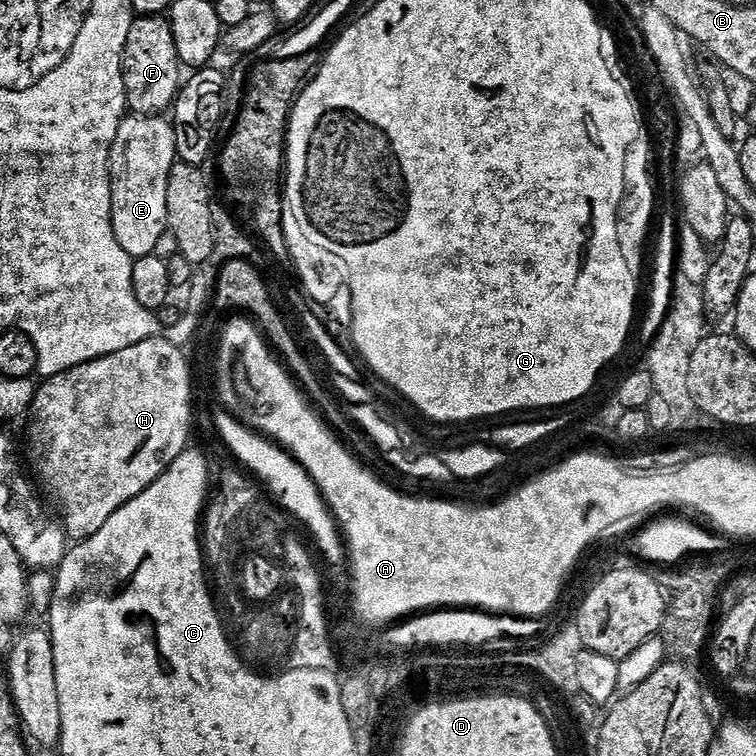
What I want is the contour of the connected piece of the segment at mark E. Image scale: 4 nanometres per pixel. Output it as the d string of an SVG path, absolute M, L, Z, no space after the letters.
M128 114L118 126L108 159L112 179L112 225L118 246L133 258L153 255L160 239L168 232L168 203L166 190L170 186L170 170L178 162L176 155L176 125L171 119L163 120L160 114Z

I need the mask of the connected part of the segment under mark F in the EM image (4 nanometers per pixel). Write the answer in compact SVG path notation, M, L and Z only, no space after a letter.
M142 16L133 19L130 38L124 51L124 85L129 109L164 110L176 103L182 87L182 65L178 46L174 46L172 21L164 16Z

